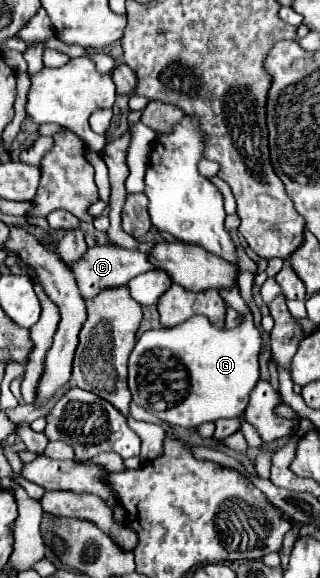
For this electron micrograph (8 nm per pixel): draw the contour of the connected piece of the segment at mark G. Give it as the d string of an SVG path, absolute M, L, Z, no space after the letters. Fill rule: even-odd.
M239 285L219 289L219 295L227 307L237 309L237 313L243 317L241 325L235 329L219 329L205 316L191 317L175 327L145 331L129 356L127 384L133 401L171 425L193 429L201 423L217 421L221 417L237 417L245 411L249 393L259 381L257 359L261 351L261 333L253 323L253 315L239 291ZM138 374L141 375L141 381Z

